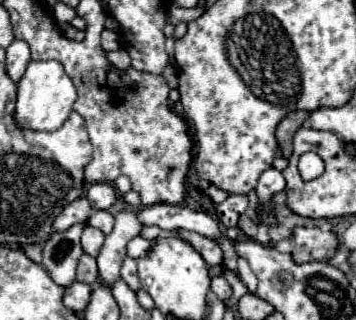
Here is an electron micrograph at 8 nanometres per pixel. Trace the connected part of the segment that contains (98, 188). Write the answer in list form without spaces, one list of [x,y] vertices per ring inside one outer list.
[[[93,183],[85,197],[93,209],[109,209],[117,199],[117,189],[111,183]]]

